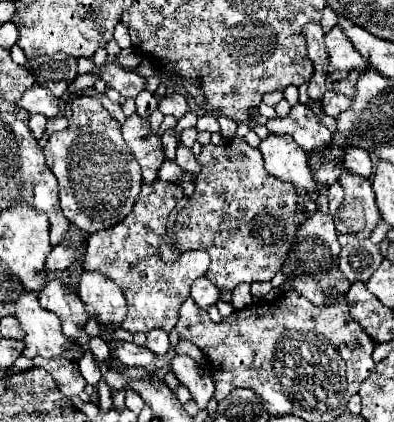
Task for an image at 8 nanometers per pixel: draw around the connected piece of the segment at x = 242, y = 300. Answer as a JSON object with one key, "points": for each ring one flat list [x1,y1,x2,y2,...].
{"points":[[241,284,233,290,233,300,231,300,235,310,241,310,245,306,251,304,251,292,249,292,249,284]]}

